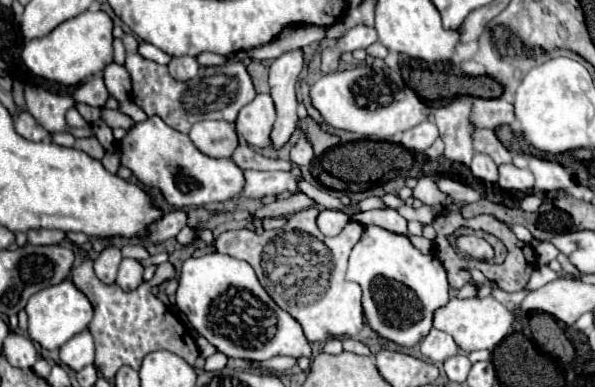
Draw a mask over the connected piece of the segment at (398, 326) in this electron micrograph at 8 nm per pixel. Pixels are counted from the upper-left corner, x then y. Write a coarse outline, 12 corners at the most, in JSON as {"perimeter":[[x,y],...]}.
{"perimeter":[[364,227],[346,279],[368,325],[402,347],[450,299],[406,235]]}

